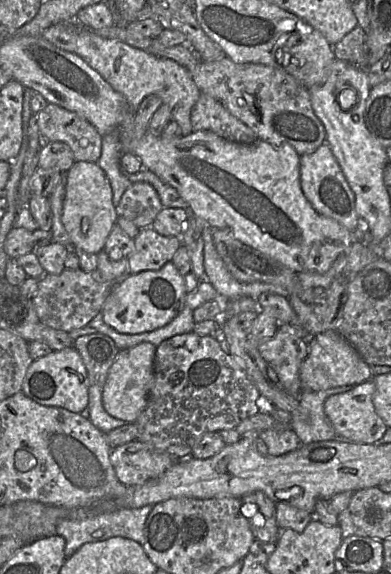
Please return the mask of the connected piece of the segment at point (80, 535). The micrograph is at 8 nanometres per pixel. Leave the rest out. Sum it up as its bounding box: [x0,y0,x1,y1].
[57,505,153,557]

